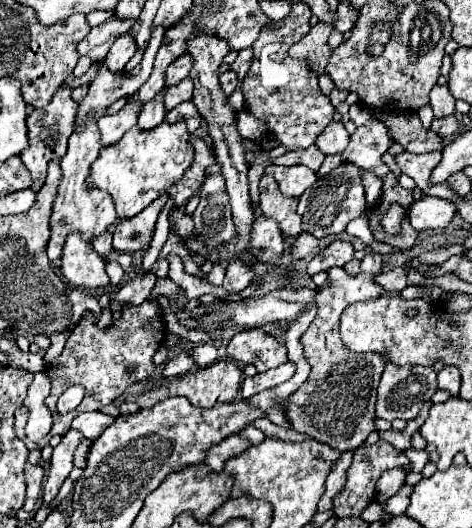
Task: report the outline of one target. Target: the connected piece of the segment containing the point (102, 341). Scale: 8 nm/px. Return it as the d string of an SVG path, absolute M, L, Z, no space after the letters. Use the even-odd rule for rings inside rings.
M143 301L137 307L123 307L123 317L109 325L107 329L95 327L95 315L89 313L69 335L63 353L51 361L49 365L49 377L51 377L51 395L45 399L45 405L53 413L55 425L51 429L51 435L65 433L69 429L69 423L73 417L77 417L83 411L95 411L105 405L109 405L115 397L119 397L125 387L129 387L135 381L147 379L155 371L153 353L159 349L163 337L163 317L153 301ZM133 365L133 371L127 371ZM71 385L83 385L85 397L81 405L71 411L69 415L61 417L55 411L55 403L59 395L69 389Z

